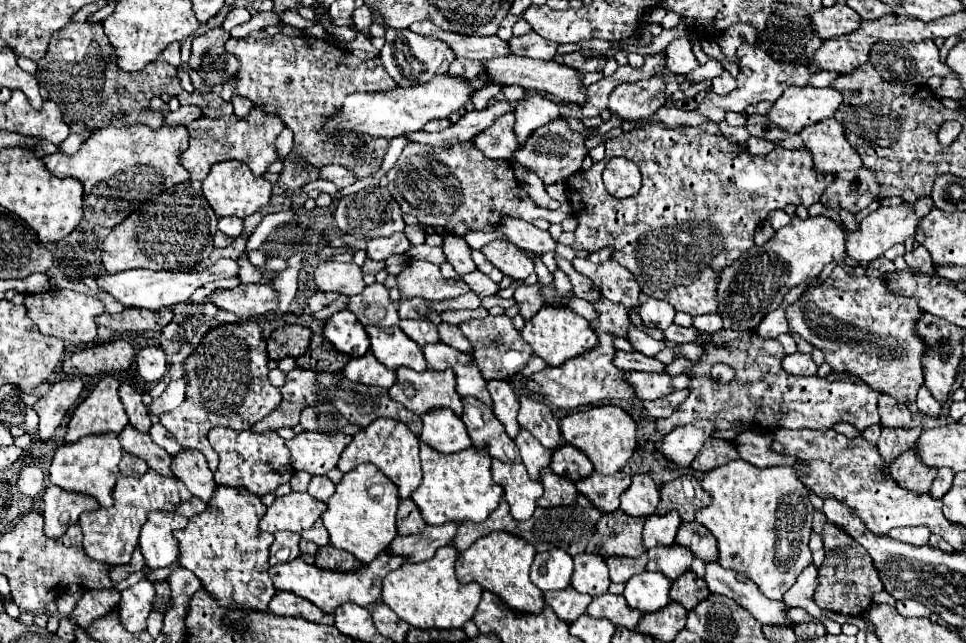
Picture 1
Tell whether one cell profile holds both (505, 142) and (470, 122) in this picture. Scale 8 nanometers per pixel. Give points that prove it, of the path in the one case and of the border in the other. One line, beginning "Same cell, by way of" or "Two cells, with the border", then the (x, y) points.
Two cells, with the border (472, 141), (473, 137), (481, 134), (481, 131), (484, 131), (487, 127), (490, 127), (490, 124), (493, 124), (493, 121), (498, 116), (509, 112)

